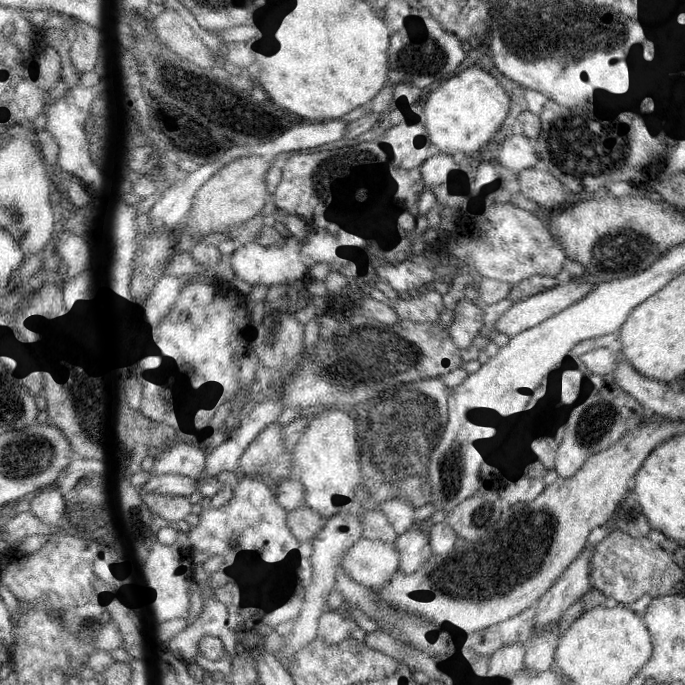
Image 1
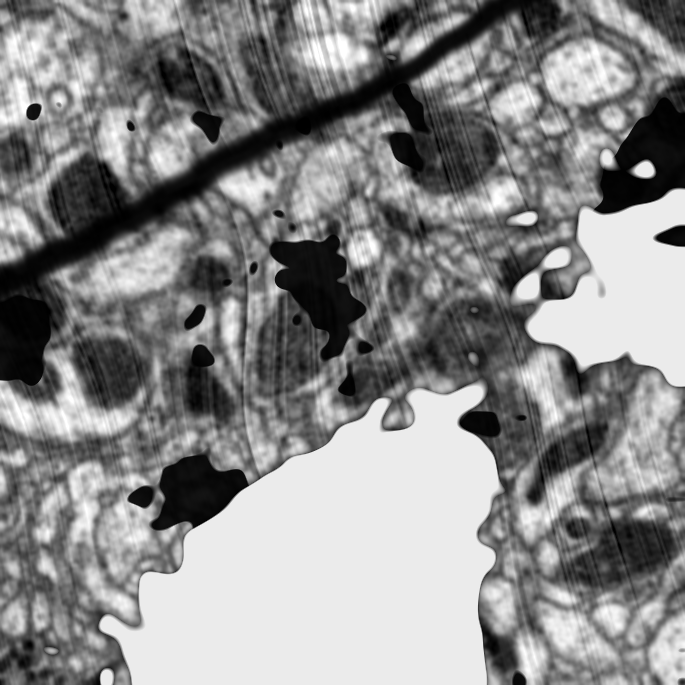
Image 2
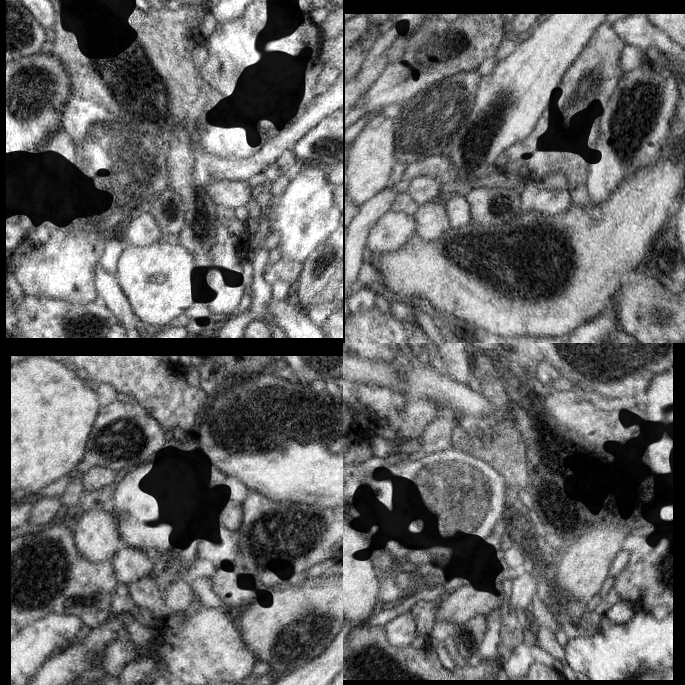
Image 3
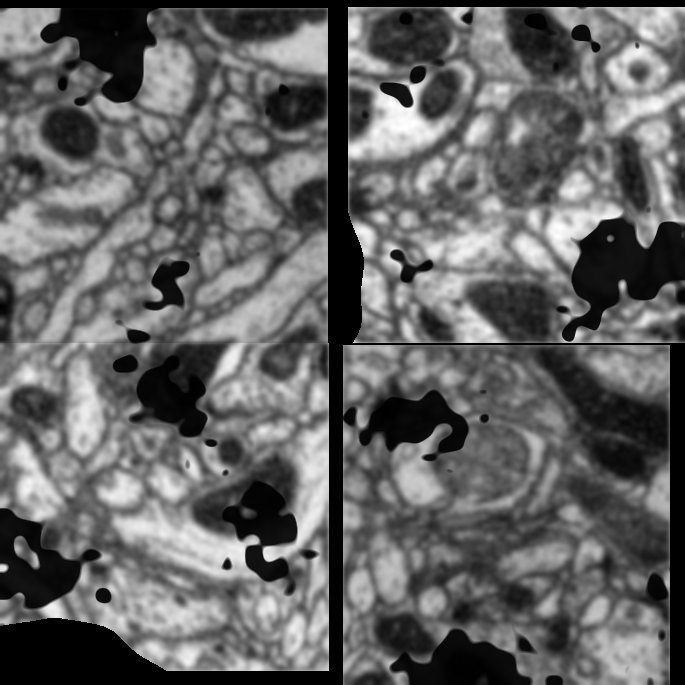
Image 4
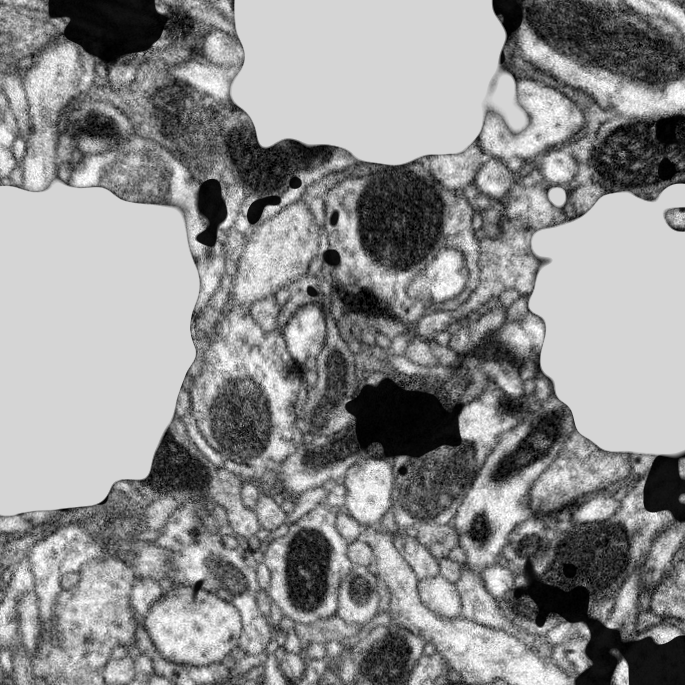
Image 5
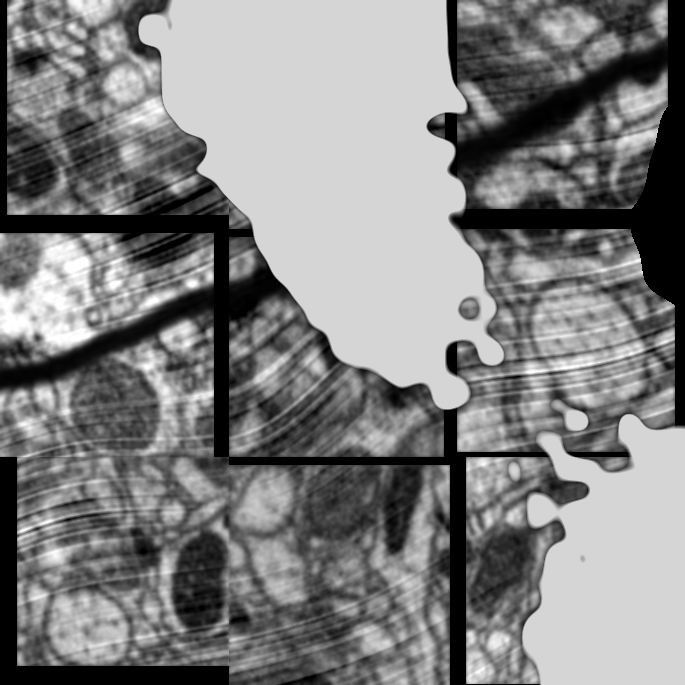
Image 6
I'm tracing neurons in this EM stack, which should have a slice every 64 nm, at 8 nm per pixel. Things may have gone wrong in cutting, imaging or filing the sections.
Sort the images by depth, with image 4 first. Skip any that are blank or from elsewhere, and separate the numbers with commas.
4, 3, 1, 5, 2, 6

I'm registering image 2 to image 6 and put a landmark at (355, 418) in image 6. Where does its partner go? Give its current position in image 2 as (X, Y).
(528, 368)

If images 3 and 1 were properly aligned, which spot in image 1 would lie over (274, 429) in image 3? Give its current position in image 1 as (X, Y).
(561, 41)

